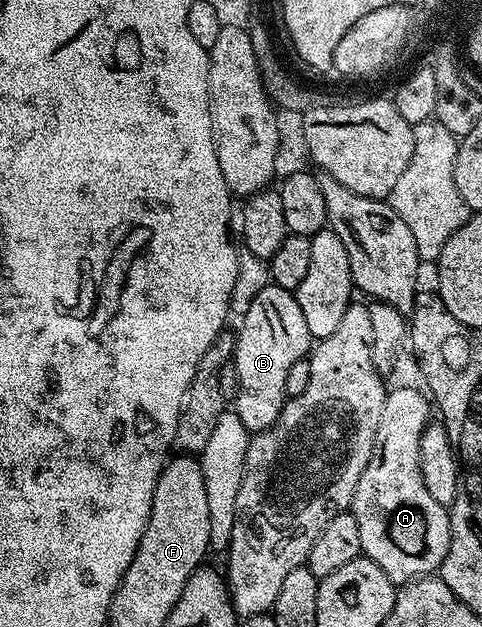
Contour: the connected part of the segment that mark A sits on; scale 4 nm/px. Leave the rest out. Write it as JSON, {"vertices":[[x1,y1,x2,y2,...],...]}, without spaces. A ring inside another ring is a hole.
{"vertices":[[393,387,388,391,371,457,357,482,349,509,357,518,362,555,377,562,397,586,438,573,451,541,448,509,429,495,421,478,421,434,432,419,433,404,420,392,415,388]]}

